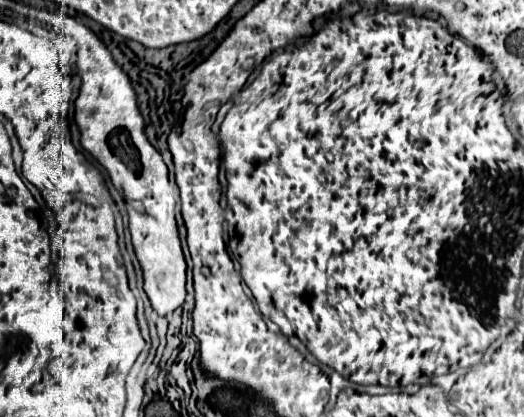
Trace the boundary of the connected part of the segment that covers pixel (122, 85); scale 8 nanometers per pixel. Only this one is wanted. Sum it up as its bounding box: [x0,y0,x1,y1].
[61,16,185,316]

